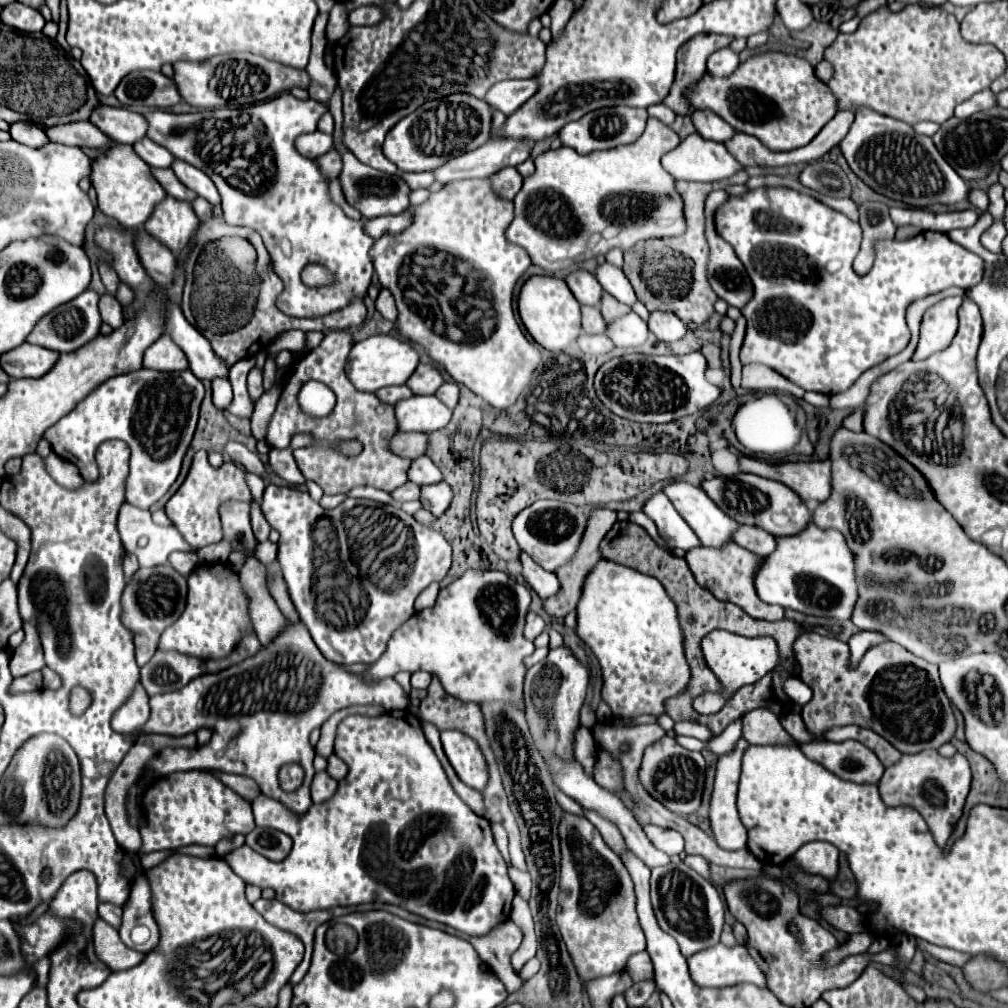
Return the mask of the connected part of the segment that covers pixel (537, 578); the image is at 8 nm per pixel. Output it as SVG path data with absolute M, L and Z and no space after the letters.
M525 552L519 554L519 562L523 566L523 578L525 578L525 582L539 594L539 598L549 598L549 596L557 594L559 582L557 582L557 576L553 572L543 570Z

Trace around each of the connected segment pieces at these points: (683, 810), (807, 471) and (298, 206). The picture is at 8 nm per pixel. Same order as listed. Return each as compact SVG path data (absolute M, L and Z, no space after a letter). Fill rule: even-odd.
M663 736L661 740L645 748L641 768L639 768L639 780L643 788L655 800L659 800L667 810L687 816L693 814L701 804L703 782L705 782L705 760L701 752L685 750L671 736Z
M739 456L739 470L751 472L769 480L777 480L803 500L813 512L827 496L831 488L831 462L765 462L749 456Z
M285 92L246 110L221 108L195 114L151 110L145 114L149 124L147 138L167 148L175 158L201 168L213 180L223 200L225 222L253 228L263 236L273 272L285 282L285 290L275 304L283 314L295 318L317 318L345 308L351 300L365 296L373 276L373 264L367 254L373 238L363 232L361 220L349 220L329 200L329 184L317 164L299 156L293 146L297 136L317 128L321 114L327 110L323 102L299 100ZM231 112L237 112L237 116L231 116ZM205 120L209 122L203 124ZM309 264L325 266L333 274L333 282L319 288L305 286L301 272Z

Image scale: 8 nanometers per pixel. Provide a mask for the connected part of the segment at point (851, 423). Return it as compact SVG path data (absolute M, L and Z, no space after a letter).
M853 410L845 420L843 420L843 426L847 430L853 430L853 432L863 432L863 410Z

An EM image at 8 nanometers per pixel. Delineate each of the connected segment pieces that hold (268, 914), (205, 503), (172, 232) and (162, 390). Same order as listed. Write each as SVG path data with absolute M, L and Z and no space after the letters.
M263 900L263 908L255 908L269 924L287 930L295 936L301 938L305 947L304 957L297 970L293 972L293 976L289 978L289 984L295 986L305 974L307 974L311 965L313 953L313 934L317 930L317 926L321 926L323 922L331 920L333 914L331 910L315 910L315 912L295 912L289 906L281 904L279 900Z
M199 450L193 456L193 464L191 464L191 470L189 470L185 482L181 484L177 494L173 494L169 498L169 502L165 504L165 512L167 512L169 520L175 524L175 528L181 532L181 536L189 544L193 544L193 548L199 550L199 548L215 544L223 538L217 508L221 506L221 502L225 502L229 498L251 500L251 492L245 484L245 470L235 466L233 462L223 462L221 468L213 468L207 462L207 452Z
M171 196L161 200L161 204L157 204L157 208L153 210L153 216L149 216L149 220L145 222L145 230L175 254L185 248L195 228L197 216L191 204L173 200Z
M141 368L137 372L115 376L107 380L105 384L101 384L97 390L93 390L93 394L81 400L67 416L63 416L57 424L53 424L43 434L43 438L53 446L57 456L61 456L67 462L73 462L79 468L83 480L87 482L97 480L97 464L95 464L97 446L105 440L127 442L127 446L131 448L131 472L125 480L125 502L141 510L149 510L179 476L181 460L185 456L185 450L189 448L189 442L197 426L197 414L199 414L203 396L205 396L205 388L201 380L193 376L191 370L157 372L157 370Z

